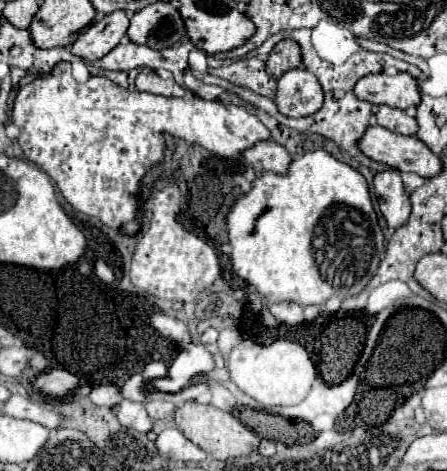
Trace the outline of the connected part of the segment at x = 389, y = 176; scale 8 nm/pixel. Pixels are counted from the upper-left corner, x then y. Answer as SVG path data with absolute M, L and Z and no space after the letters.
M385 170L373 178L375 194L379 196L379 208L391 228L399 228L411 214L409 194L403 188L399 170Z

